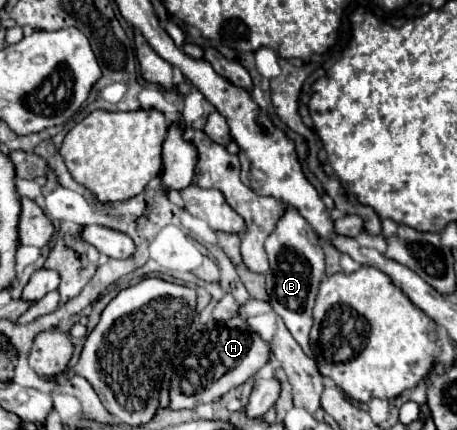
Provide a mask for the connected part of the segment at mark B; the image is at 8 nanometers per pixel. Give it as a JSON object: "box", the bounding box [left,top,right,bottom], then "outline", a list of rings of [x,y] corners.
{"box":[265,209,325,357],"outline":[[[287,209],[275,231],[267,237],[265,249],[269,255],[269,273],[267,277],[267,293],[273,305],[273,311],[283,319],[289,333],[301,345],[307,357],[313,357],[309,345],[309,331],[313,325],[313,305],[319,293],[319,283],[325,275],[325,255],[319,245],[319,237],[313,227],[295,211]]]}

